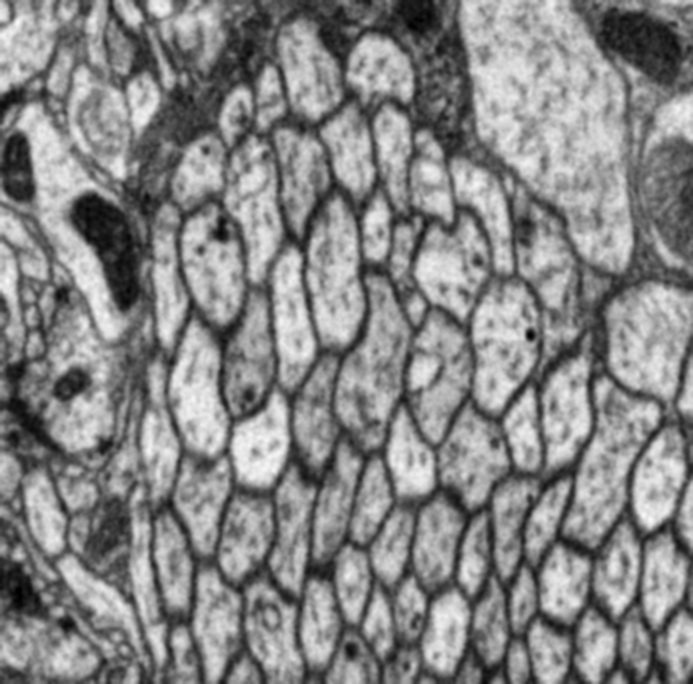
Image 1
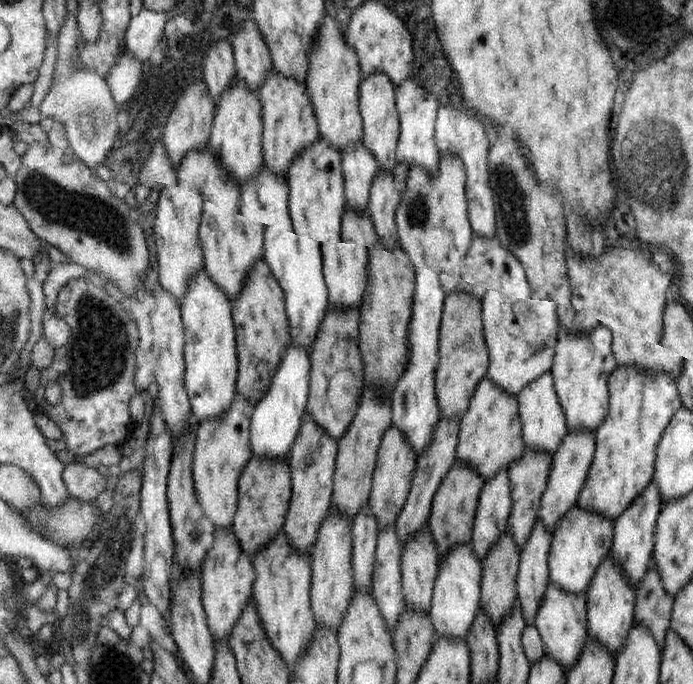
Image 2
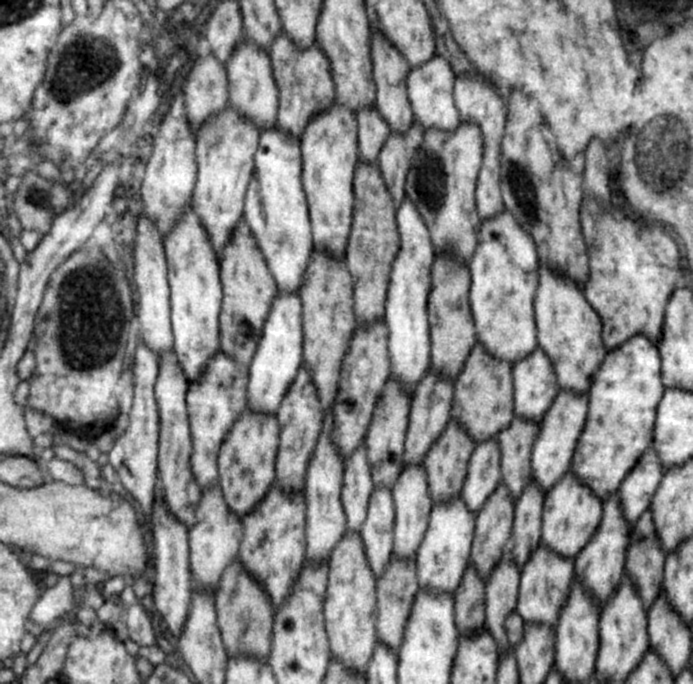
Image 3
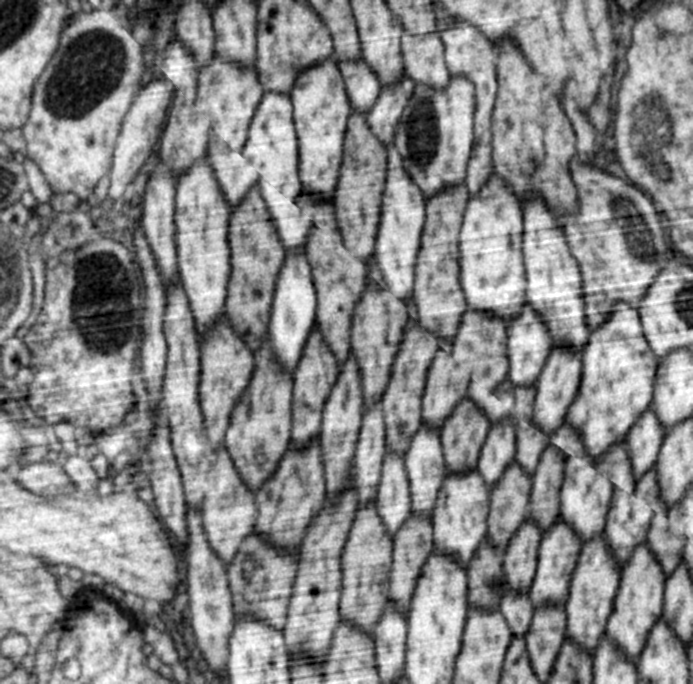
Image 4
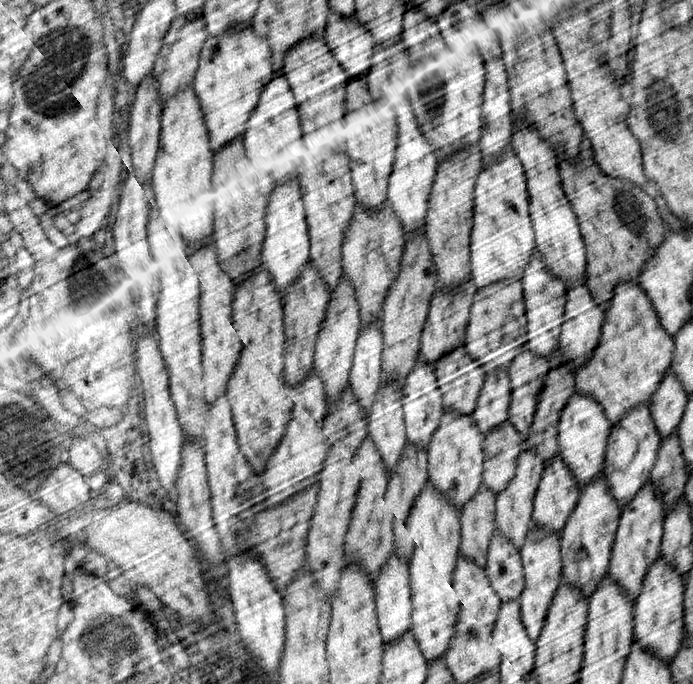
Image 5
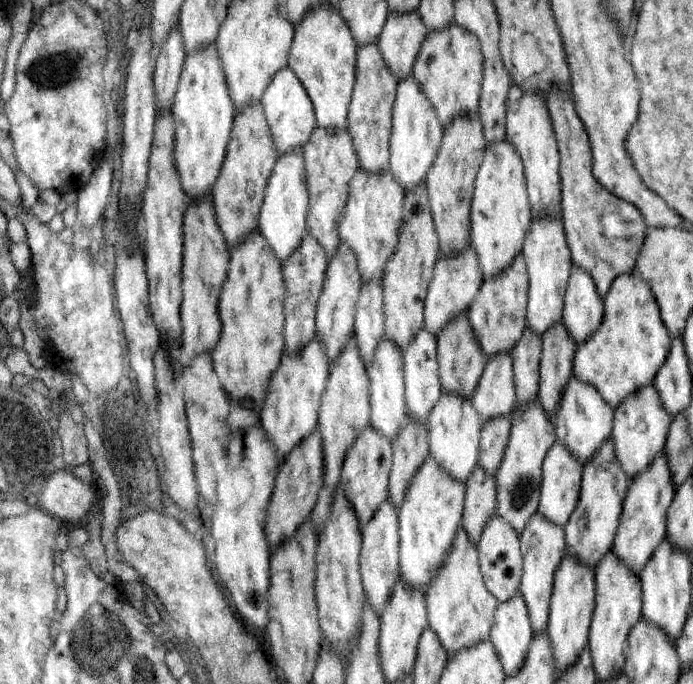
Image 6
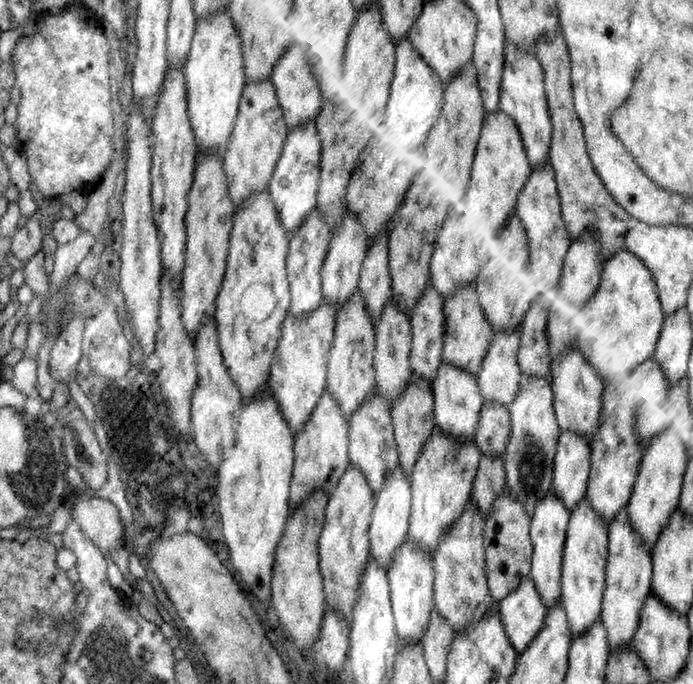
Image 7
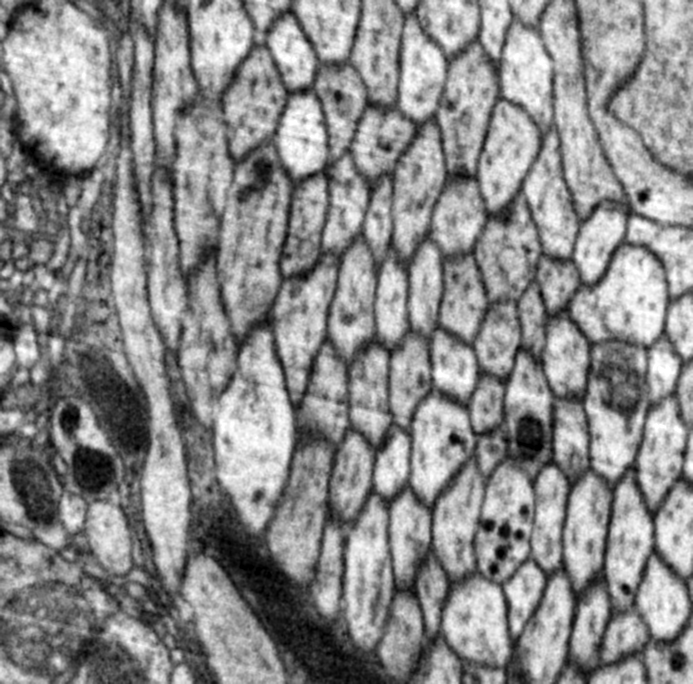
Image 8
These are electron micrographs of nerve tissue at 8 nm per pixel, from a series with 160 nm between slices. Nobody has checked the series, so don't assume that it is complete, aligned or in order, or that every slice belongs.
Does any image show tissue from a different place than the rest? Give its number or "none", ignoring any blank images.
none

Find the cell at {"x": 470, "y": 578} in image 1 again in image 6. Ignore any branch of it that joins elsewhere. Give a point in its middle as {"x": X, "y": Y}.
{"x": 495, "y": 396}

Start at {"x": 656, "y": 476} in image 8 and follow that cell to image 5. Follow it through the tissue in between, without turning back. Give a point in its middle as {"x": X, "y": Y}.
{"x": 639, "y": 541}

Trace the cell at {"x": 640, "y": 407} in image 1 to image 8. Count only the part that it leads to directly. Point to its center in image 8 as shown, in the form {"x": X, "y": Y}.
{"x": 632, "y": 302}

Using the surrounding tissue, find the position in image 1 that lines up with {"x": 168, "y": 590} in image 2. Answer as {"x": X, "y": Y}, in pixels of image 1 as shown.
{"x": 155, "y": 585}

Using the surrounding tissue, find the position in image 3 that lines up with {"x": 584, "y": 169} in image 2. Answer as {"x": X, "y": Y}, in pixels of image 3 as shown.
{"x": 597, "y": 174}

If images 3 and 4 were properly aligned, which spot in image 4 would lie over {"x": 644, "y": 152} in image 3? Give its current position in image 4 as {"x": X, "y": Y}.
{"x": 634, "y": 143}

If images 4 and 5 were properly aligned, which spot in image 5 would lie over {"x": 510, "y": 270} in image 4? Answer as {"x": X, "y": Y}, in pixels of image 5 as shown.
{"x": 521, "y": 267}

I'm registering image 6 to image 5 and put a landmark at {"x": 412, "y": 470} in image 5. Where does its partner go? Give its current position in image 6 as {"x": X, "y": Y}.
{"x": 411, "y": 482}

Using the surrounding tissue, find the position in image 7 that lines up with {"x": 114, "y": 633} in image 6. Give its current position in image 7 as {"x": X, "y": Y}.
{"x": 119, "y": 638}

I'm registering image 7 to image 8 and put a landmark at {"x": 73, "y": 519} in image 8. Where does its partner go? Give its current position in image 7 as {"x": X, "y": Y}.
{"x": 78, "y": 524}

